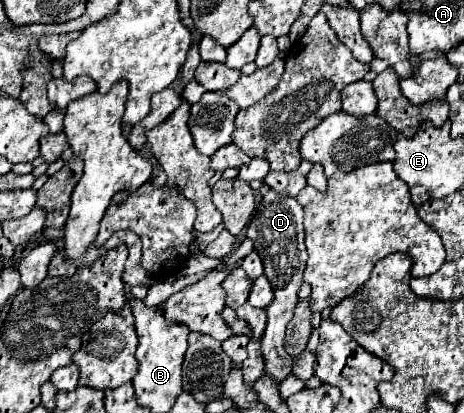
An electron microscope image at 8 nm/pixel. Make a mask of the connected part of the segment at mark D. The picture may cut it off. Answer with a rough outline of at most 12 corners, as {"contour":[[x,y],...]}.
{"contour":[[269,189],[247,237],[275,291],[265,375],[293,369],[283,339],[307,261],[303,207]]}

